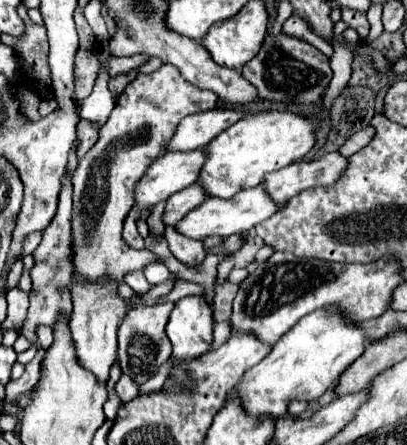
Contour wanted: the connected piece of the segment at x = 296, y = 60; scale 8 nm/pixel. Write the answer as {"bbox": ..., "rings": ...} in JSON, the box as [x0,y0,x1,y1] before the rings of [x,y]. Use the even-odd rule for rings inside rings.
{"bbox":[243,34,331,104],"rings":[[[279,34],[277,38],[265,38],[259,56],[243,66],[243,76],[259,90],[259,96],[265,100],[311,104],[325,94],[325,88],[331,80],[331,68],[329,58],[317,48],[293,36]]]}

